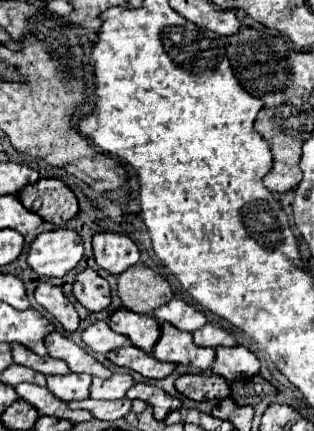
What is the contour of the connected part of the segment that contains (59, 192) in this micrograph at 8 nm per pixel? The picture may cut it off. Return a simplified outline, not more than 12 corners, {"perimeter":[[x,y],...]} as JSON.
{"perimeter":[[56,178],[18,192],[50,224],[78,216],[74,192]]}

